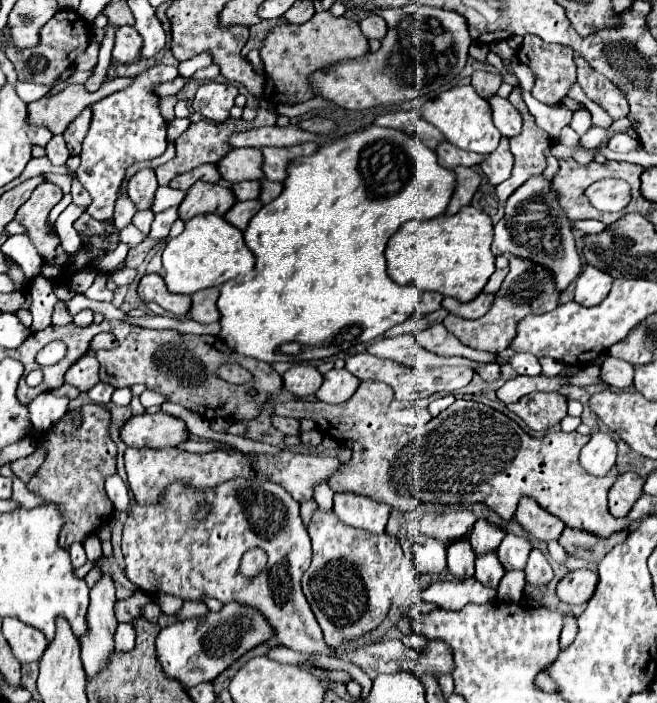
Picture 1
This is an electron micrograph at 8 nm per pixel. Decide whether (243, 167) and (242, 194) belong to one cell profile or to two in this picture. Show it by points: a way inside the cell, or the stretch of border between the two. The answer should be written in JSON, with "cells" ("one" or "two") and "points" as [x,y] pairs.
{"cells":"two","points":[[233,184],[249,180],[262,180]]}

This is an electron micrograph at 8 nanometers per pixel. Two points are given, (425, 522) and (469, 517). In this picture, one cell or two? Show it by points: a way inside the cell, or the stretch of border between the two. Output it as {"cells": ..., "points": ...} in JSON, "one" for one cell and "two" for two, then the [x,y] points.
{"cells":"one","points":[[446,522]]}

